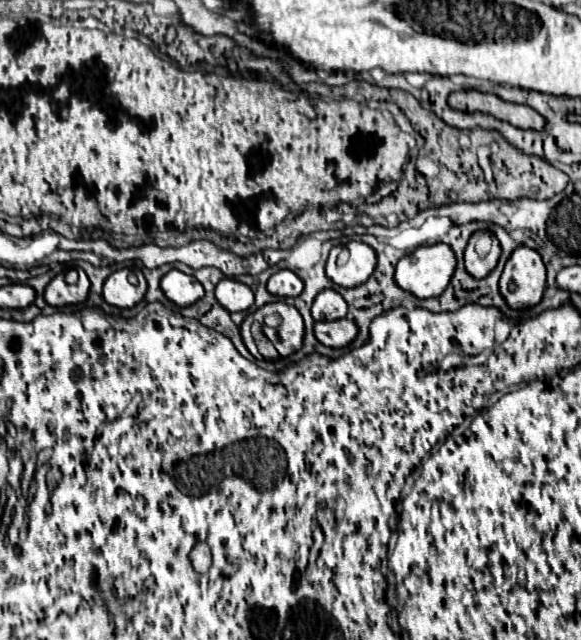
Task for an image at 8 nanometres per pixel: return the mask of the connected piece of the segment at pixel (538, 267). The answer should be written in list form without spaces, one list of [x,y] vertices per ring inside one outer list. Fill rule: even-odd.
[[[517,247],[513,251],[513,255],[509,257],[509,261],[505,263],[503,275],[499,279],[499,291],[501,291],[503,299],[513,309],[529,309],[529,307],[533,307],[533,305],[537,305],[541,301],[543,289],[545,289],[545,265],[543,265],[539,253],[533,251],[533,249],[529,249],[529,247]],[[511,281],[515,283],[515,289],[513,291],[507,289],[507,285]]]

